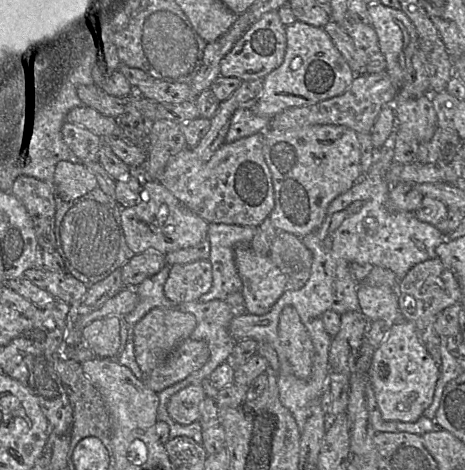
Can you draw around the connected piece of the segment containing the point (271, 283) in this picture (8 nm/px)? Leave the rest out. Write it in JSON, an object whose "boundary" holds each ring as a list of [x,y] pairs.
{"boundary":[[[250,244],[235,247],[234,261],[242,282],[246,311],[266,314],[288,288],[286,275],[269,255],[256,253]]]}

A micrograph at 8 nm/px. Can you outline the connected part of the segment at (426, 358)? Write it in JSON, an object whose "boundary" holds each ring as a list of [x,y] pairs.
{"boundary":[[[405,319],[394,323],[385,340],[376,348],[369,368],[369,380],[382,417],[387,421],[418,421],[432,403],[438,378],[439,367],[420,341],[413,325]]]}

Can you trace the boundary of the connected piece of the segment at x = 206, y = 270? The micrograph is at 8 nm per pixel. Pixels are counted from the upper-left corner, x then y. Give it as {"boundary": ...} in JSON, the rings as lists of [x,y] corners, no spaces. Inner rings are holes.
{"boundary":[[[208,259],[170,266],[165,296],[175,304],[196,301],[212,288],[212,265]]]}

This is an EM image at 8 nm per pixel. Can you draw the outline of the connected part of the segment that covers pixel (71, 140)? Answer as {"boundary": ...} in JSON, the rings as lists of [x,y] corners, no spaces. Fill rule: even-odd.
{"boundary":[[[66,121],[62,126],[62,137],[78,162],[98,161],[102,139],[82,128]]]}

